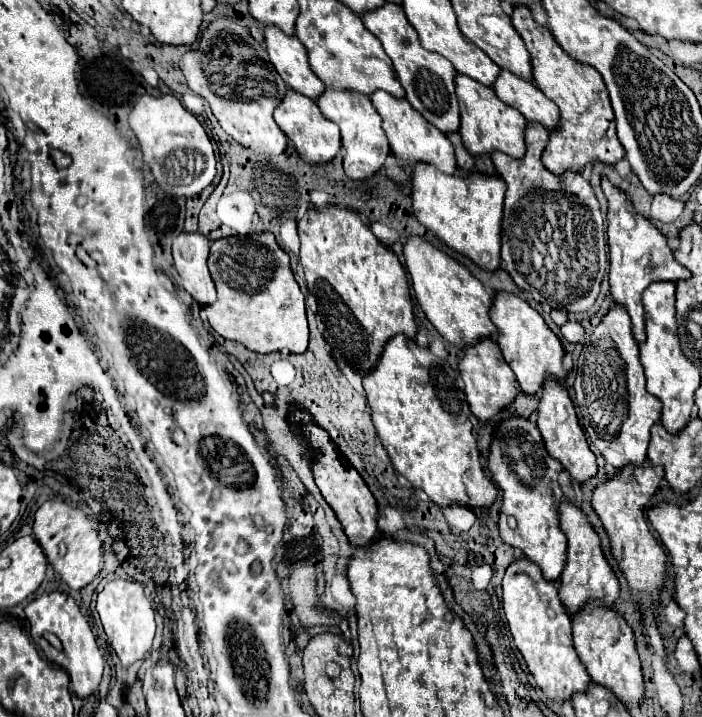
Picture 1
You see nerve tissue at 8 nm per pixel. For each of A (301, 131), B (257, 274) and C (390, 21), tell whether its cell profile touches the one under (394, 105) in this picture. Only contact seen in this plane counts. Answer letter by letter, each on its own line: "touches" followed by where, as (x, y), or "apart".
A: apart
B: apart
C: touches (423, 117)

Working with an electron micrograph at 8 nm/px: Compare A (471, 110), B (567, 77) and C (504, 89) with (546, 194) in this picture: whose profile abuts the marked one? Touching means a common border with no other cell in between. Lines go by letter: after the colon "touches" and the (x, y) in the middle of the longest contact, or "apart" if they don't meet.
A: touches (510, 154)
B: touches (547, 168)
C: touches (540, 123)

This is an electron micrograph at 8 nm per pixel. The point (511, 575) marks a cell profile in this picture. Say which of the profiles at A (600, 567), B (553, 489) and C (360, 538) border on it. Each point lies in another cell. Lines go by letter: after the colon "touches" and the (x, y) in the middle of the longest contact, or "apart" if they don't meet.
A: touches (561, 599)
B: touches (539, 568)
C: apart

